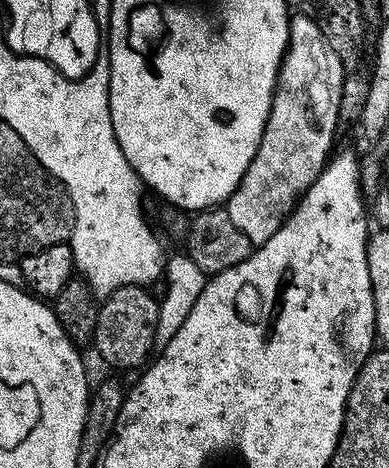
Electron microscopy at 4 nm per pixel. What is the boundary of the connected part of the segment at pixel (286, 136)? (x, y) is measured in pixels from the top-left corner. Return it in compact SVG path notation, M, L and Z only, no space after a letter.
M291 16L287 52L275 80L275 99L271 116L265 122L257 154L249 170L241 178L237 190L225 207L237 230L249 238L253 246L269 242L287 221L308 183L318 178L332 155L335 127L340 127L339 93L345 77L341 58L333 52L319 29L316 19Z

